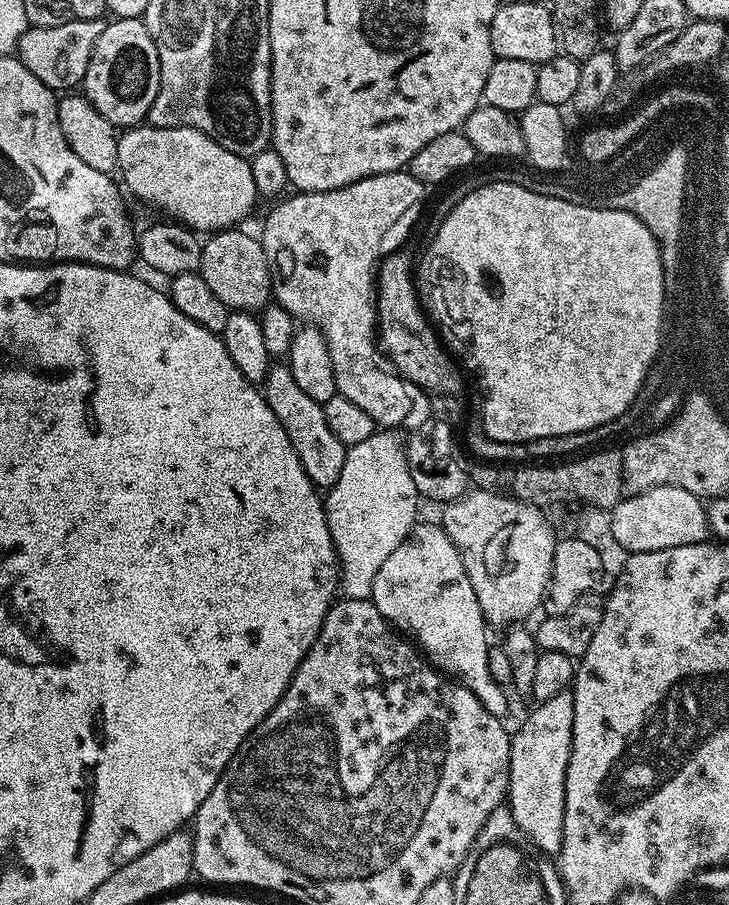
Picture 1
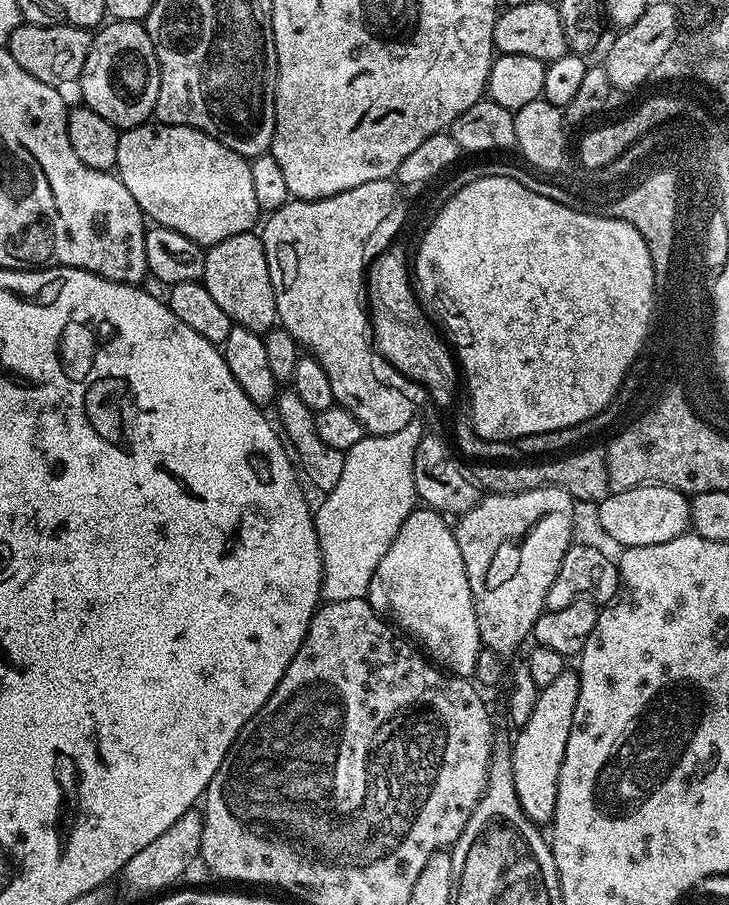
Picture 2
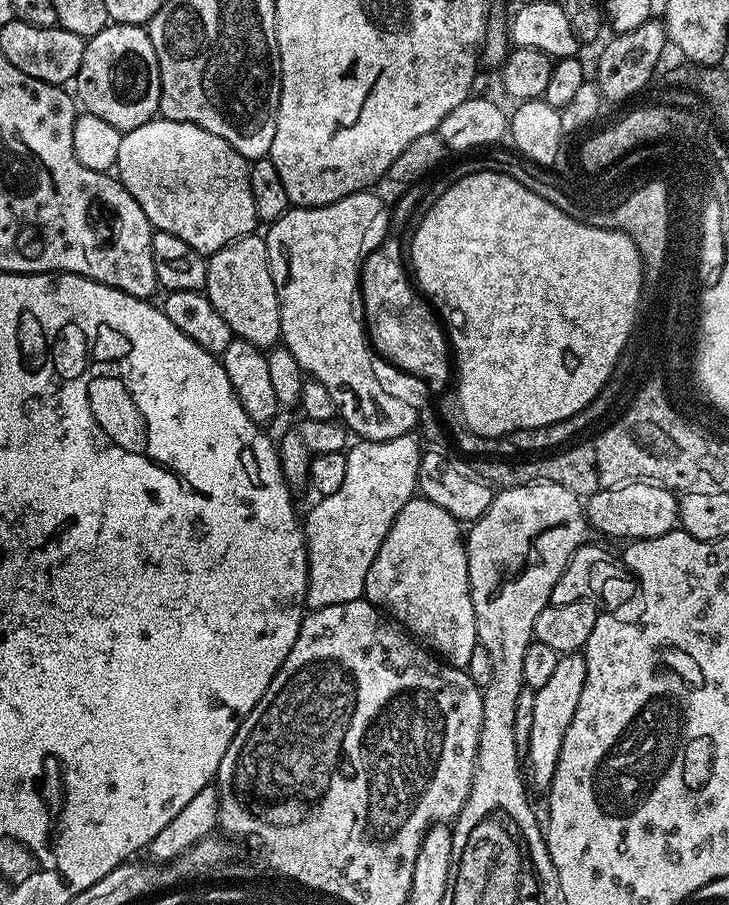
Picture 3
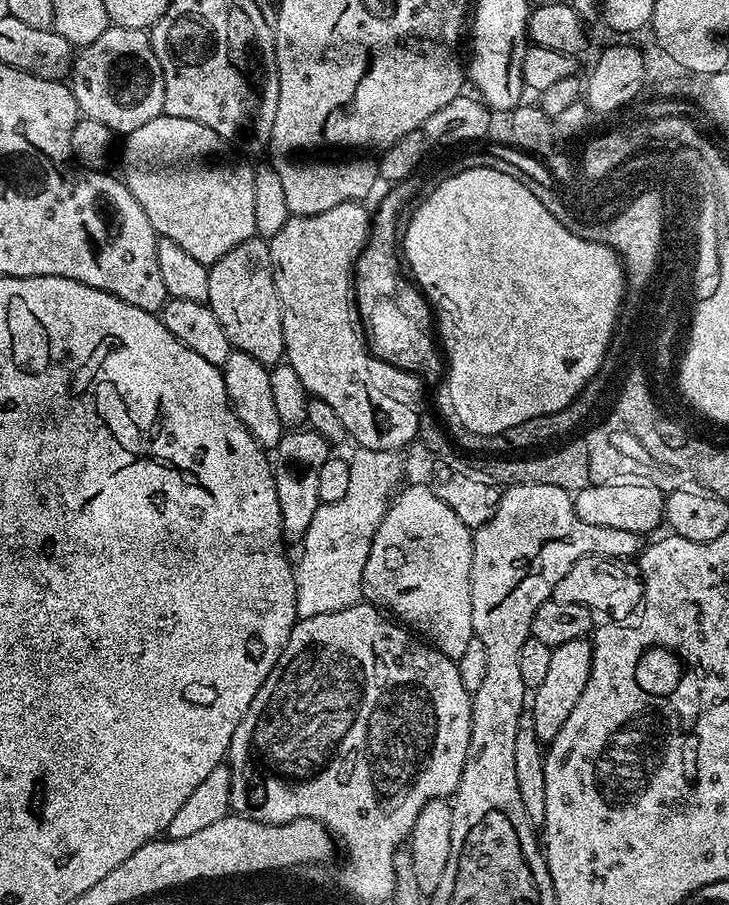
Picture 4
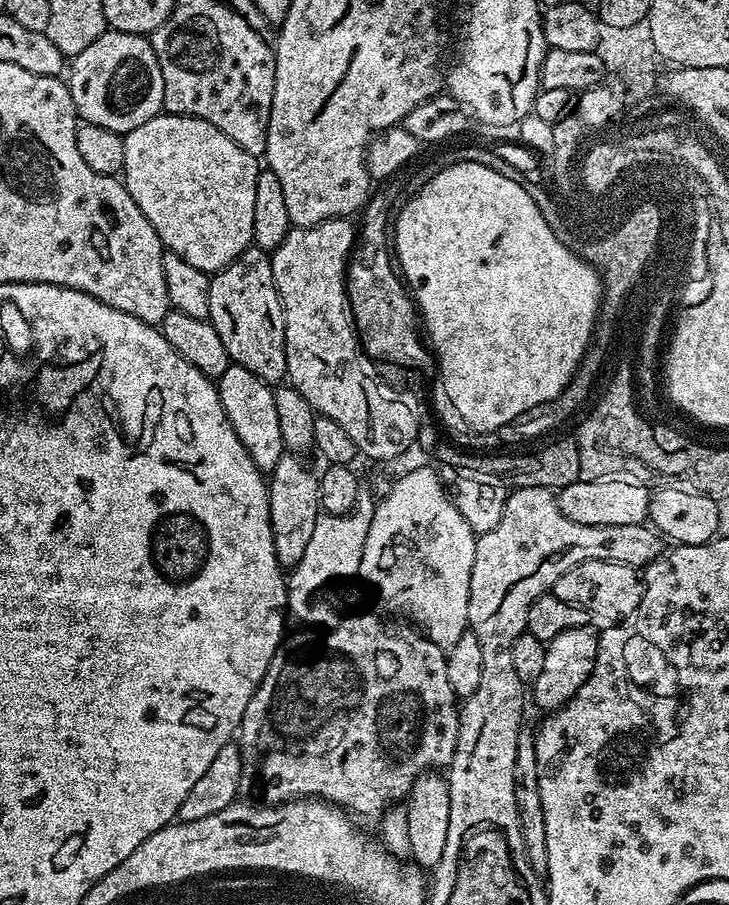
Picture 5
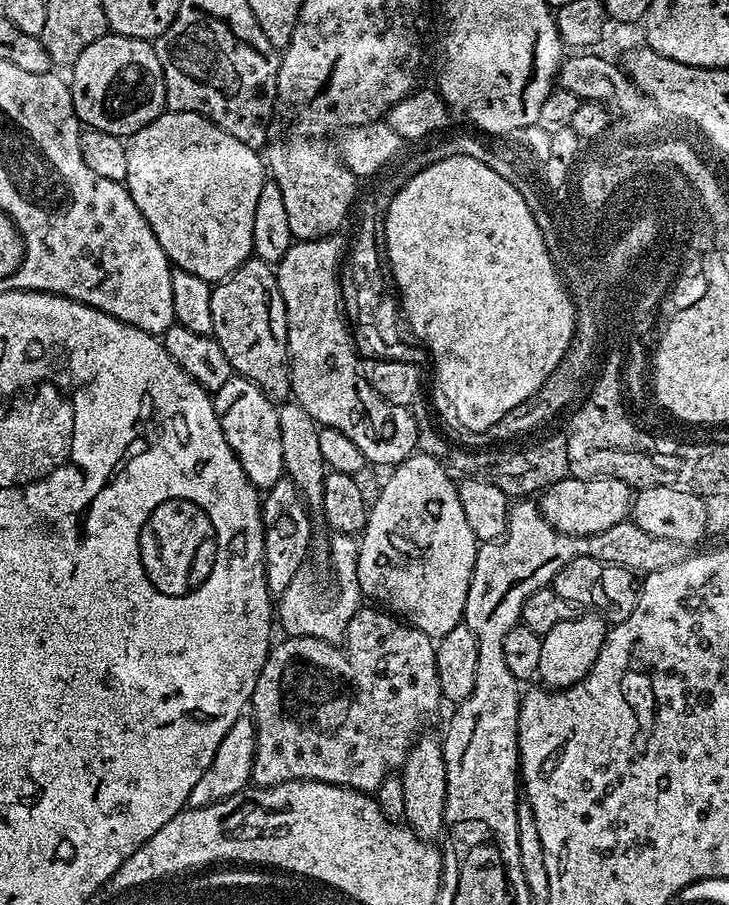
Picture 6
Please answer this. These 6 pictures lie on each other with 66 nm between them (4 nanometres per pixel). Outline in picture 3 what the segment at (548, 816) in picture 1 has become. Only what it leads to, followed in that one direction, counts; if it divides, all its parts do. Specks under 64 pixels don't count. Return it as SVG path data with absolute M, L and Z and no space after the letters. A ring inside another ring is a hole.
M570 652L561 655L558 666L554 666L547 682L535 689L534 719L530 725L530 742L526 753L526 776L531 787L533 784L540 790L546 790L552 785L558 753L562 750L562 738L566 738L566 729L570 727L570 722L574 722L574 710L578 710L582 686L586 686L586 662L580 652Z

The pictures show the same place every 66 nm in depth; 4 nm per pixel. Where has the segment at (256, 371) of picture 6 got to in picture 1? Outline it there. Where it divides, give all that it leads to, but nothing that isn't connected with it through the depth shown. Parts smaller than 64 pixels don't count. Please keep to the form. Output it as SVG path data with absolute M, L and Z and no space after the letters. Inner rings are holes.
M233 226L211 233L203 241L198 271L202 278L206 278L206 286L214 290L217 298L222 298L229 310L256 314L267 308L273 299L272 275L259 239L253 233L251 236L248 232L239 232L240 230Z

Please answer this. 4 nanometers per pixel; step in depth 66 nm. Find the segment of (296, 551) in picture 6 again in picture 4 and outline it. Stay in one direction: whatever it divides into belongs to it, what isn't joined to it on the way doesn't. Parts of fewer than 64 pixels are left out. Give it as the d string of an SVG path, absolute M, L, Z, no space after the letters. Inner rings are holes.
M311 428L287 431L280 437L272 452L272 477L278 490L278 510L282 510L282 530L285 541L303 541L314 510L318 510L318 470L331 457L331 445Z

